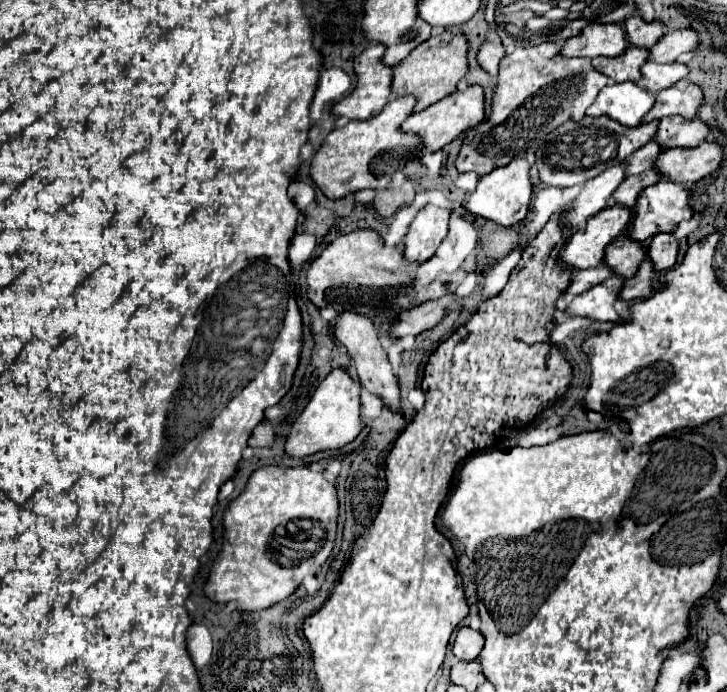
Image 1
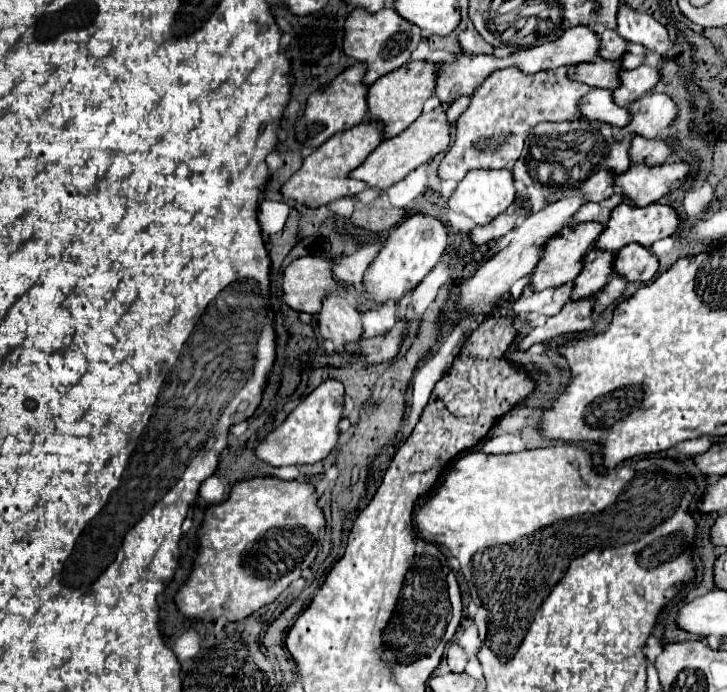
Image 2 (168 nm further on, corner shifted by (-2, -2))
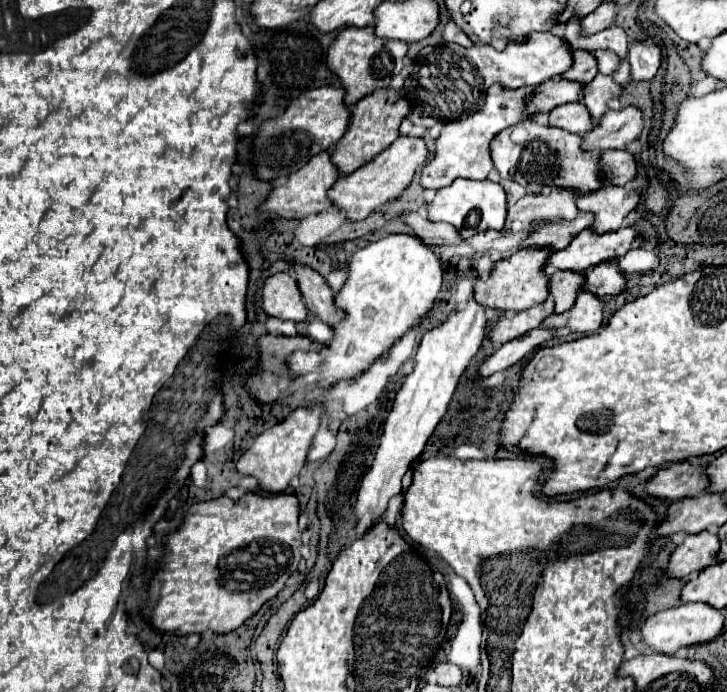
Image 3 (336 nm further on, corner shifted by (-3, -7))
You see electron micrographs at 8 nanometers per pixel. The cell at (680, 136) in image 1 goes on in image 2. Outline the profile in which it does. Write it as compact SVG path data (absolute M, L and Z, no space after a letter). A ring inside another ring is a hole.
M633 137L629 147L629 161L631 163L645 163L645 165L661 165L673 153L673 145L659 141L659 139L643 139Z

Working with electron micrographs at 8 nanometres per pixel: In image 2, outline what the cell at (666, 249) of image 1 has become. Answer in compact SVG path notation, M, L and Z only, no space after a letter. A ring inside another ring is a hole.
M631 243L621 247L613 259L613 273L629 283L647 283L657 273L657 259L641 245Z

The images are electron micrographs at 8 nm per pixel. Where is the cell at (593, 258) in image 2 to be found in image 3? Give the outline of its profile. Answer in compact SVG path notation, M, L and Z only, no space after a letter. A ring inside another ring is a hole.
M556 270L550 276L550 294L556 300L556 312L562 314L574 306L574 298L582 292L582 274L574 270Z

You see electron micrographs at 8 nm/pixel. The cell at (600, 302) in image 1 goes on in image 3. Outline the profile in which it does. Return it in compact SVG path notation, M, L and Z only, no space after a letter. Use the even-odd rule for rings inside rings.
M536 328L536 330L530 330L516 340L506 342L492 356L486 358L486 362L480 366L480 374L492 376L494 372L506 370L506 368L514 366L518 360L522 360L526 354L534 352L538 346L546 344L552 338L556 338L554 328Z

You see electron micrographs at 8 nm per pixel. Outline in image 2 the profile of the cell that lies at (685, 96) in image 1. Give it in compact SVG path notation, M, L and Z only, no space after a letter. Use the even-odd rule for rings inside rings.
M663 93L643 95L641 99L629 103L627 109L631 113L631 121L623 127L623 131L645 139L655 139L657 133L669 127L677 115L677 105Z

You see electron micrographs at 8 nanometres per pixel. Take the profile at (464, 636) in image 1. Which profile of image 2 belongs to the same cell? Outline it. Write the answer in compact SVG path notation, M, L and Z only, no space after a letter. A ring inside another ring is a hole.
M451 643L447 647L447 665L453 673L463 673L465 665L467 665L467 657L465 657L465 651L457 645L457 643Z

